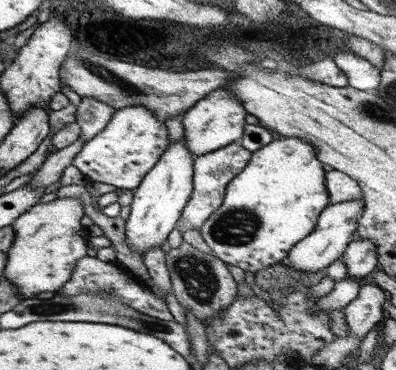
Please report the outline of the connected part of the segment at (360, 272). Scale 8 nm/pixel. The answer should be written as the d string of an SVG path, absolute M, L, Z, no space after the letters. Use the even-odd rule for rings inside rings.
M360 237L357 240L351 240L339 258L347 269L347 277L364 282L375 269L376 255L375 245L369 239Z

